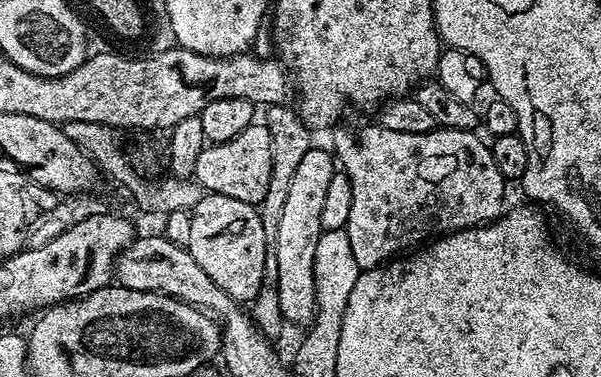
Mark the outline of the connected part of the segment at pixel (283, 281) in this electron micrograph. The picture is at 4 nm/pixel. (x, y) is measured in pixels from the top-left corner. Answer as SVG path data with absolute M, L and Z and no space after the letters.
M311 147L296 166L292 174L288 193L284 198L283 211L278 224L272 229L272 250L276 257L276 287L282 320L287 326L309 327L317 311L316 279L313 275L313 252L317 239L323 233L320 210L328 195L328 183L336 171L336 158L329 148Z

